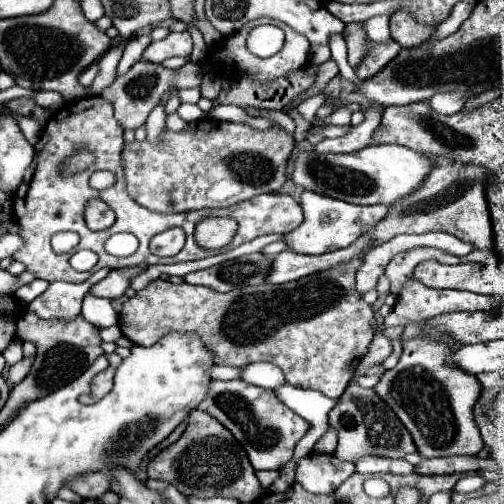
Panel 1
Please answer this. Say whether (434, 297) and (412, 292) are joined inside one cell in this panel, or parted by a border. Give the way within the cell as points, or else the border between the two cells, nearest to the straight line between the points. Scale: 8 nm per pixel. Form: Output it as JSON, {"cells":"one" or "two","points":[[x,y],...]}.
{"cells":"one","points":[[425,293]]}

